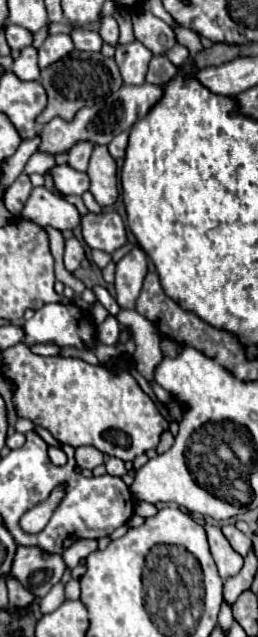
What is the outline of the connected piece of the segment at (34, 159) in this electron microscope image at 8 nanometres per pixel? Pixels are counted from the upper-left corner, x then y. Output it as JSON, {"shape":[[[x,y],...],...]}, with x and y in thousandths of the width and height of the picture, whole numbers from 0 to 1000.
{"shape":[[[143,237],[112,250],[112,254],[97,261],[93,270],[105,275],[120,275],[128,272],[147,272],[167,275],[209,257],[213,257],[209,245]]]}

